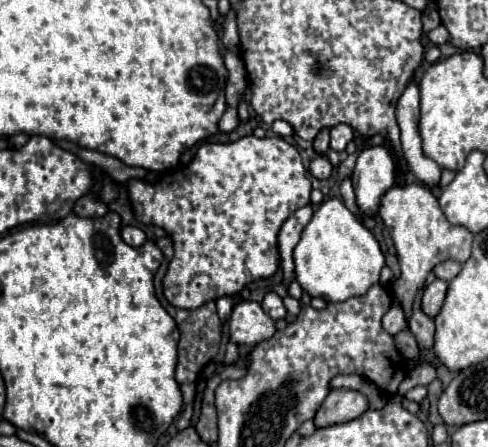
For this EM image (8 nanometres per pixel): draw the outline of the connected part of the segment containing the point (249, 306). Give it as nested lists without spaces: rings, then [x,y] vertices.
[[[242,301],[230,317],[230,341],[238,345],[258,345],[270,339],[276,331],[274,321],[262,311],[260,303]]]

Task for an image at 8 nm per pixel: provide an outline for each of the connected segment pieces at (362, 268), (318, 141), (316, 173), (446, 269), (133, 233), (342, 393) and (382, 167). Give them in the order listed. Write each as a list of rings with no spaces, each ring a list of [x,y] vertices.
[[[326,199],[320,203],[294,249],[296,279],[302,289],[312,297],[322,297],[332,303],[366,295],[378,281],[384,263],[378,239],[356,219],[354,213],[348,211],[342,199]]]
[[[328,129],[320,131],[320,135],[314,139],[314,149],[316,149],[316,153],[320,153],[320,155],[330,149],[330,131],[328,131]]]
[[[316,157],[310,163],[310,175],[316,179],[328,179],[332,175],[332,165],[326,157]]]
[[[448,259],[448,261],[444,261],[444,263],[438,263],[438,265],[434,267],[434,273],[436,273],[436,277],[438,277],[438,279],[452,281],[452,279],[460,273],[460,269],[462,269],[462,265],[460,265],[458,261]]]
[[[124,227],[122,229],[122,239],[130,245],[130,247],[140,247],[146,241],[146,235],[142,229],[138,227]]]
[[[332,389],[326,401],[322,403],[320,411],[316,413],[314,421],[316,427],[330,427],[352,421],[360,417],[366,409],[368,409],[368,399],[362,393],[348,389]]]
[[[362,145],[352,173],[356,203],[364,215],[378,211],[380,195],[394,183],[394,157],[386,145]]]

